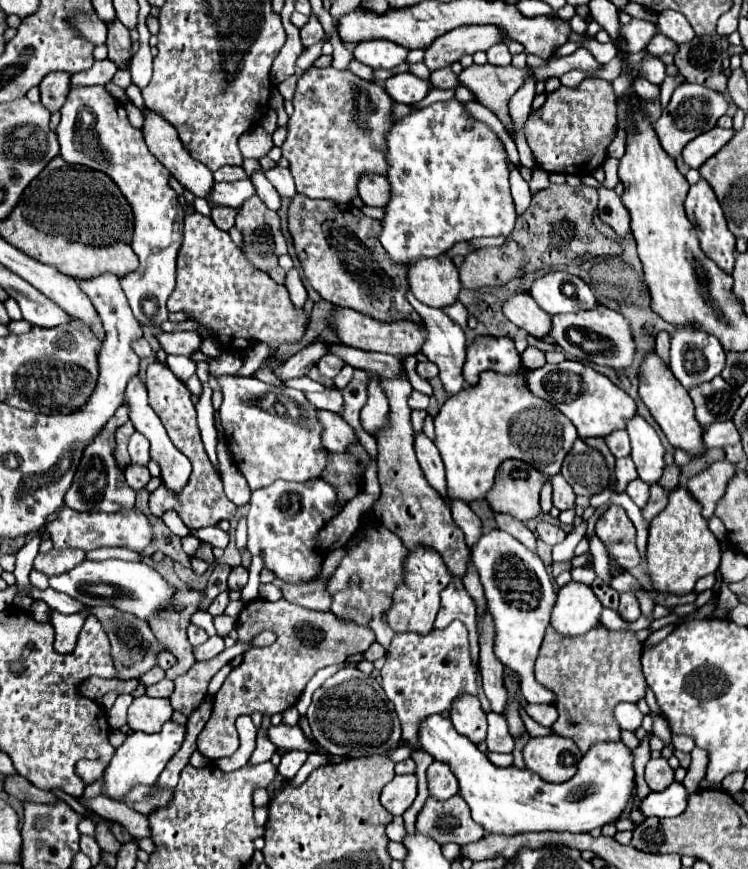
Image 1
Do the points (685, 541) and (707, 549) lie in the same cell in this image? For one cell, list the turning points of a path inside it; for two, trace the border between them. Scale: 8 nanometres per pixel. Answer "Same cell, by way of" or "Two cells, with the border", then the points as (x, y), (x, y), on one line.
Same cell, by way of (697, 540)

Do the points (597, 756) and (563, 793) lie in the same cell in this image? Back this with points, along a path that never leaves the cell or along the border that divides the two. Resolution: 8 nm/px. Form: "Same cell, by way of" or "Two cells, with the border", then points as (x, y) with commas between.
Same cell, by way of (583, 778)

